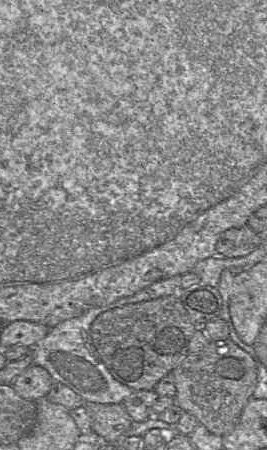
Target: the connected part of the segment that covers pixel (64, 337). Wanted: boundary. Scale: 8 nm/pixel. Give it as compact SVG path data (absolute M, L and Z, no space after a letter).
M175 275L159 280L131 296L121 297L108 305L90 308L78 317L58 323L49 329L44 338L30 348L33 364L46 369L54 381L71 388L83 398L85 403L122 404L133 390L117 381L105 366L93 345L90 335L91 324L98 315L106 310L127 304L177 295L181 290L181 276Z

